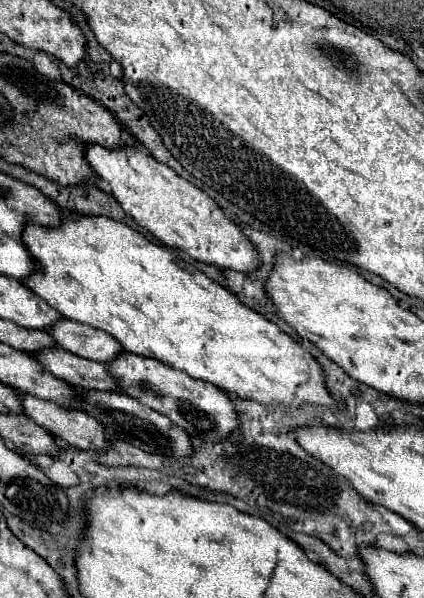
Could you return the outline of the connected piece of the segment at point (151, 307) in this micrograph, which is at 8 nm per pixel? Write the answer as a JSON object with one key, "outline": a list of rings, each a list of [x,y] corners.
{"outline":[[[73,214],[61,230],[45,230],[43,226],[29,224],[25,228],[25,244],[41,262],[41,274],[27,278],[25,286],[45,298],[49,306],[61,310],[67,320],[107,330],[127,352],[155,358],[197,380],[211,382],[223,392],[237,394],[243,400],[255,400],[265,406],[301,408],[303,404],[317,404],[337,408],[337,402],[327,390],[327,376],[321,364],[303,350],[293,336],[245,306],[233,292],[213,282],[171,248],[149,242],[141,232],[127,224],[115,222],[107,216]]]}

